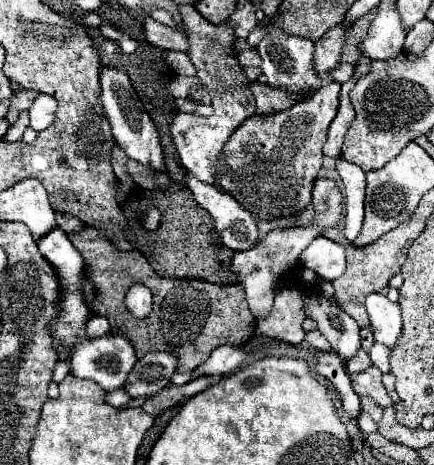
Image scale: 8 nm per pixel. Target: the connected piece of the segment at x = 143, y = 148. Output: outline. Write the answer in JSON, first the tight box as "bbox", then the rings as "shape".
{"bbox":[100,67,164,171],"shape":[[[102,67],[100,73],[100,105],[108,117],[108,123],[112,127],[112,135],[118,143],[118,147],[130,157],[140,161],[146,167],[152,167],[156,171],[164,171],[164,159],[162,159],[162,147],[160,147],[160,135],[158,129],[154,125],[154,121],[150,119],[150,115],[146,113],[136,89],[132,87],[132,81],[128,77],[126,71],[120,69],[112,69],[112,67]]]}

